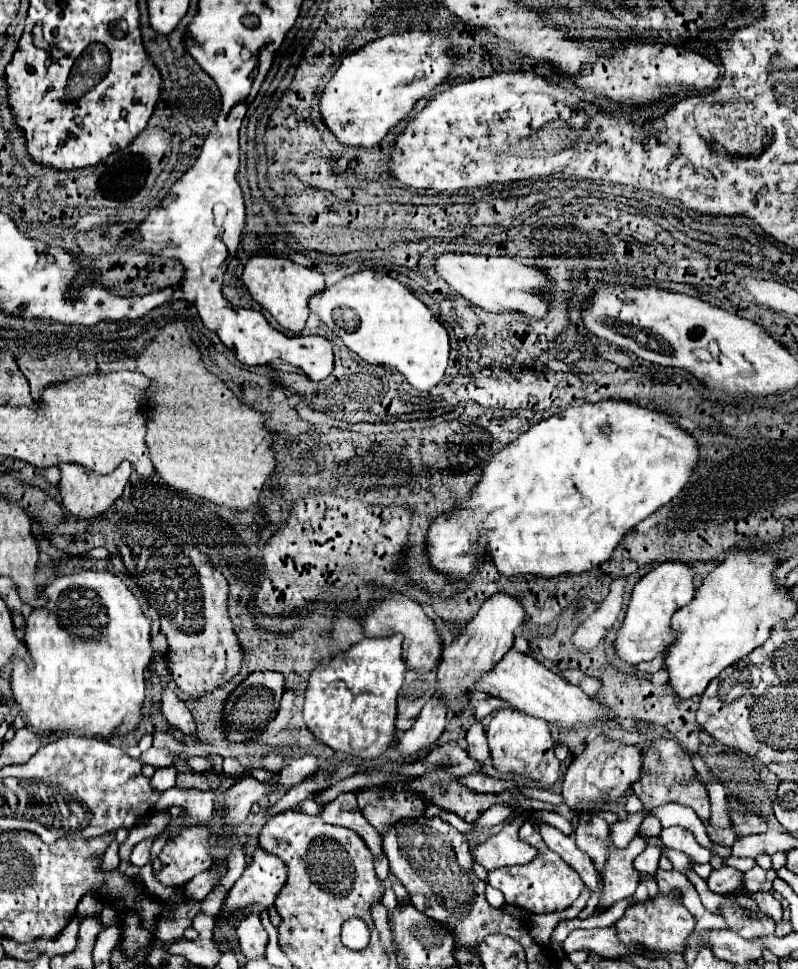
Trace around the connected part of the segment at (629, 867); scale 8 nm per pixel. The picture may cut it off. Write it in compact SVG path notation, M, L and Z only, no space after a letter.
M585 812L579 814L573 836L577 840L577 846L581 846L581 850L585 850L593 858L593 862L597 864L599 872L603 872L603 878L605 878L605 890L603 890L599 906L595 908L595 914L601 914L603 908L611 908L615 902L623 898L629 898L639 884L639 872L633 868L633 858L645 850L647 846L645 840L641 836L635 836L625 850L615 850L609 846L609 840L607 840L609 824L601 818L601 814L585 814Z

